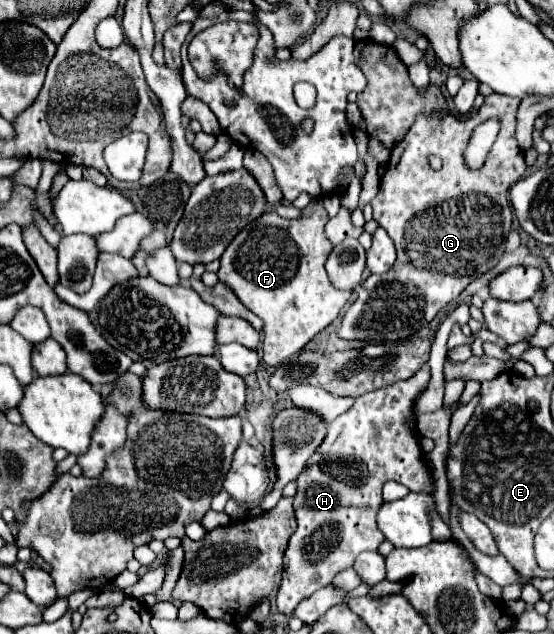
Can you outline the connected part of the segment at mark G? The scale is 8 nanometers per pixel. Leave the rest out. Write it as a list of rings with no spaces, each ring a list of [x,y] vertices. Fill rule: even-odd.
[[[493,93],[493,105],[483,103],[479,113],[475,117],[457,121],[451,115],[439,117],[435,113],[431,115],[419,115],[405,135],[405,139],[391,151],[391,159],[387,161],[385,175],[379,183],[379,193],[371,201],[373,207],[373,219],[389,233],[389,237],[395,241],[397,247],[397,261],[395,265],[383,273],[383,275],[369,275],[359,291],[357,299],[351,303],[351,307],[345,311],[339,337],[341,339],[363,339],[369,343],[387,343],[387,341],[403,341],[415,335],[419,329],[429,325],[435,315],[449,305],[453,299],[459,297],[459,293],[477,277],[481,277],[485,271],[497,265],[497,261],[503,255],[503,243],[511,229],[511,207],[507,193],[513,183],[517,183],[527,173],[525,157],[517,145],[515,139],[515,127],[517,127],[517,109],[521,99],[513,97],[501,97]],[[497,119],[501,121],[501,131],[497,135],[497,141],[493,143],[493,149],[489,151],[485,163],[481,169],[469,169],[463,157],[465,147],[469,145],[469,139],[481,123]],[[429,155],[437,155],[443,161],[443,167],[439,171],[429,167]]]

